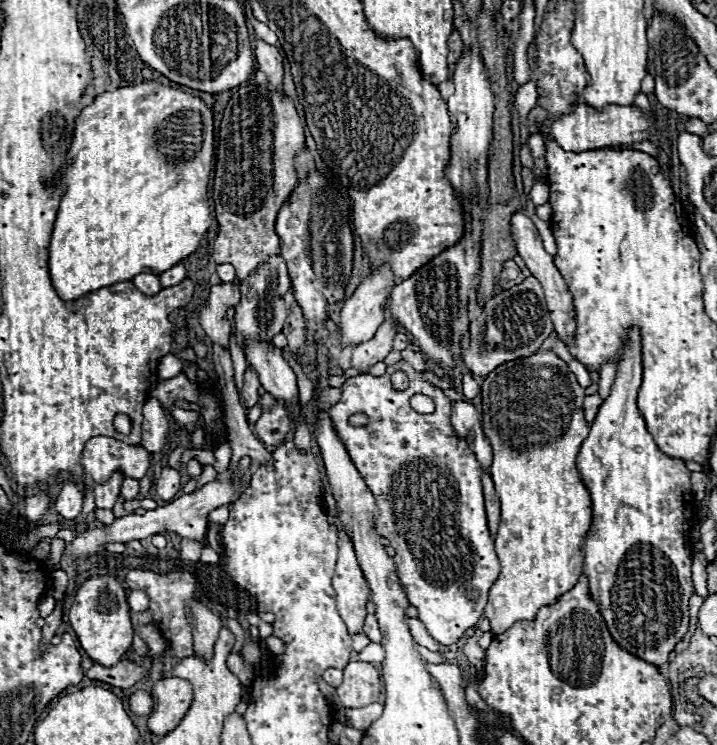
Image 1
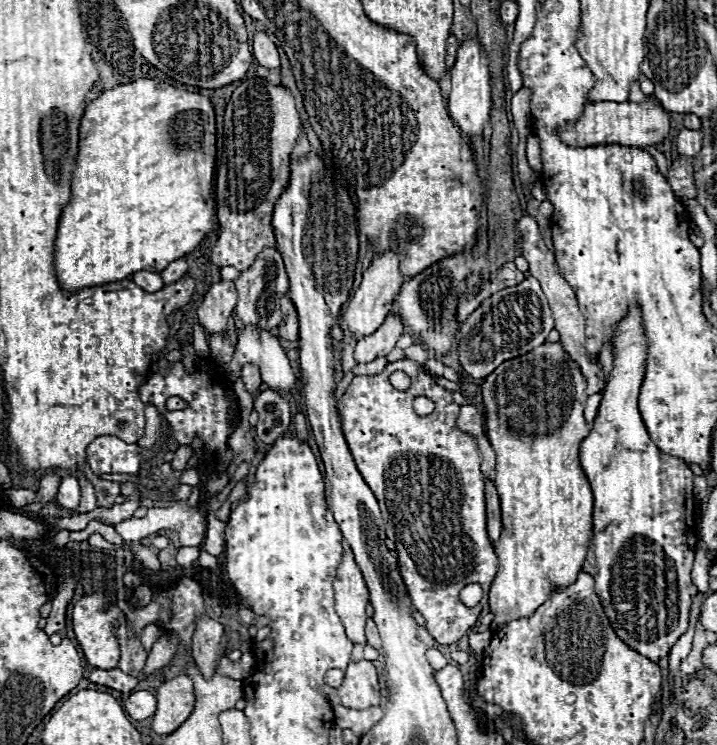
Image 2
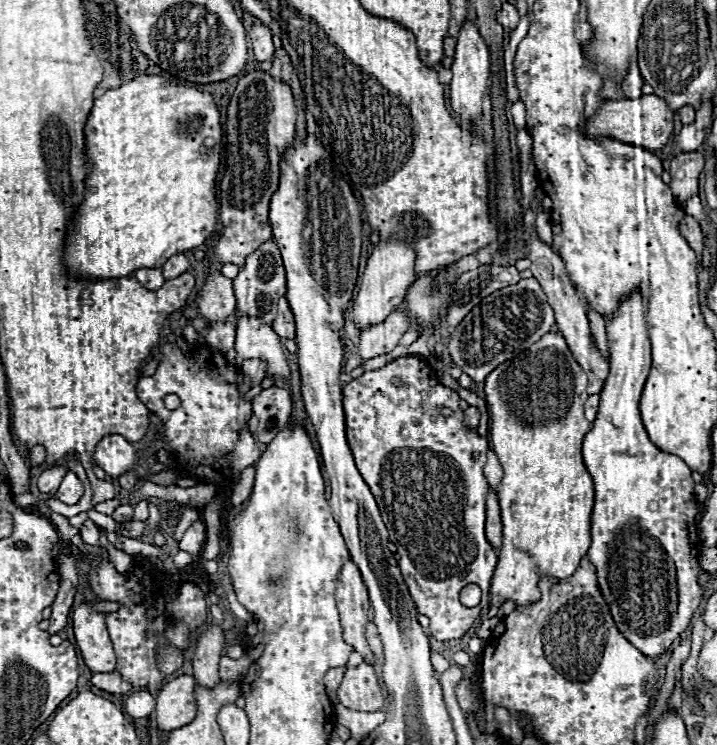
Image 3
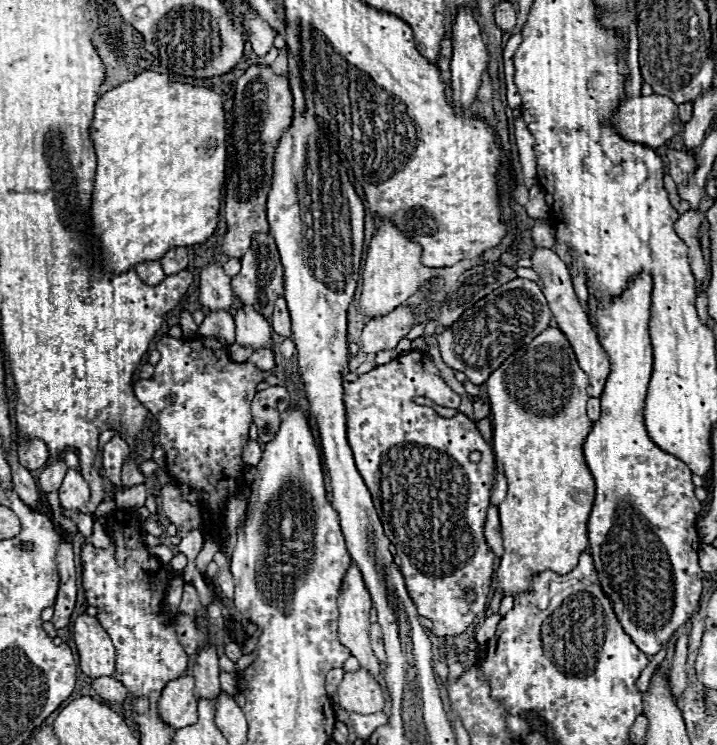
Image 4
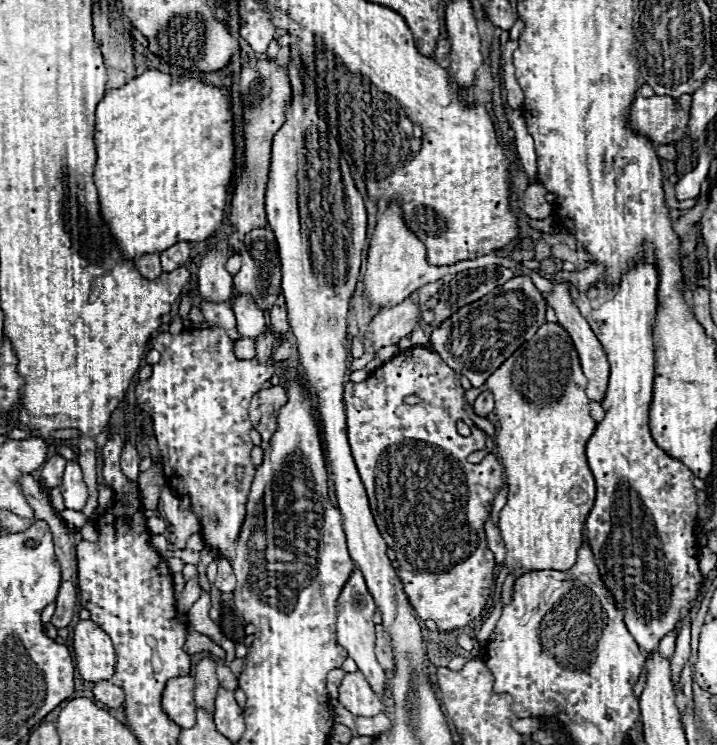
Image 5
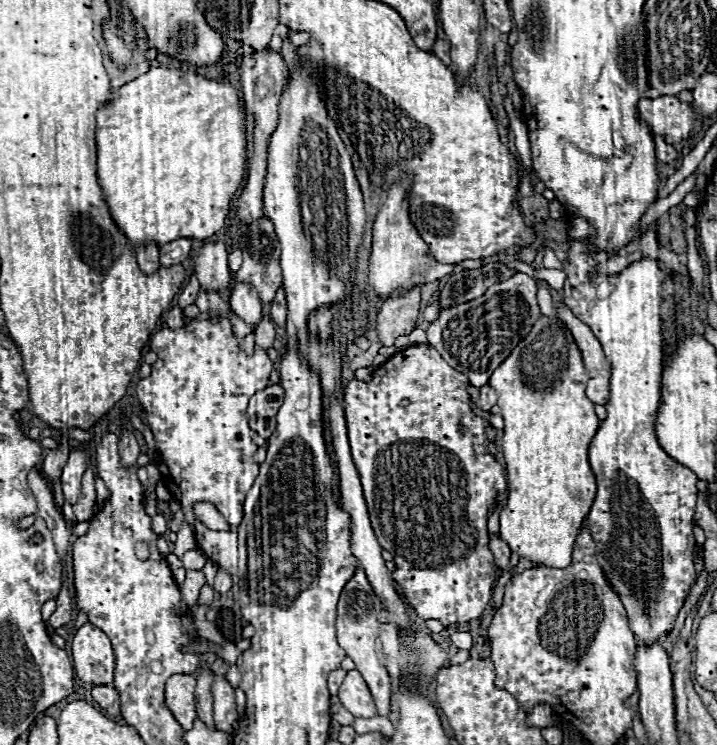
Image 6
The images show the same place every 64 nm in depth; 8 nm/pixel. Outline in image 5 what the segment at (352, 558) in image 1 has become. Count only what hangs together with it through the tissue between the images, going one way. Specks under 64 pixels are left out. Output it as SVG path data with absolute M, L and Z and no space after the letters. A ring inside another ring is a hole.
M354 568L348 582L342 588L340 598L338 598L338 620L336 620L338 644L346 648L350 658L354 658L358 668L364 672L364 676L370 682L370 686L374 688L374 692L378 696L382 696L384 690L386 690L386 674L384 674L384 670L380 668L380 664L376 662L376 656L374 656L374 622L372 622L374 612L376 612L376 604L372 600L372 594L368 592L368 588L364 584L362 572L358 568Z

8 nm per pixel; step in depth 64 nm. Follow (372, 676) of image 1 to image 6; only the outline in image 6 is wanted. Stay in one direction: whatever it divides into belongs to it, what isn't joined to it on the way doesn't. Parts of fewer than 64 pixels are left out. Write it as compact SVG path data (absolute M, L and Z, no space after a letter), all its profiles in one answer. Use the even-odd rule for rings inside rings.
M350 670L346 674L346 678L340 686L338 698L344 704L344 708L348 712L352 712L354 716L360 716L360 718L376 716L376 704L372 700L370 688L368 688L368 684L364 682L364 678L360 676L358 670Z

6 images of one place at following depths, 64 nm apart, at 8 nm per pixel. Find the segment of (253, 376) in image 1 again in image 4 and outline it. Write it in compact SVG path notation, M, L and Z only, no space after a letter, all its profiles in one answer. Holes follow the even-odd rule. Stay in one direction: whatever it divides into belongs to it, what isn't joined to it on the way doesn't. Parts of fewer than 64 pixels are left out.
M258 350L258 352L254 352L250 358L248 358L248 362L250 364L254 364L256 368L260 368L260 370L274 370L274 356L272 356L272 352L270 350Z

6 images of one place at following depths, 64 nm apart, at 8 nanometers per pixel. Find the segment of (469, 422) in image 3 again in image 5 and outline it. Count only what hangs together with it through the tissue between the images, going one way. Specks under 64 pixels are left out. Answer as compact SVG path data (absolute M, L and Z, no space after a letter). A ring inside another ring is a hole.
M484 390L484 392L476 398L474 410L476 410L478 416L488 416L488 414L494 410L494 398L492 398L492 394L490 394L488 390Z

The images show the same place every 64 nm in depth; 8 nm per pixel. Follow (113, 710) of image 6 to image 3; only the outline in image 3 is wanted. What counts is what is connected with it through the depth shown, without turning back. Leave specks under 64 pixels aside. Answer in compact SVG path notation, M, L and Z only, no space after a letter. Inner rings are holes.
M96 672L92 674L92 684L114 696L124 696L132 690L132 684L128 684L118 672Z

